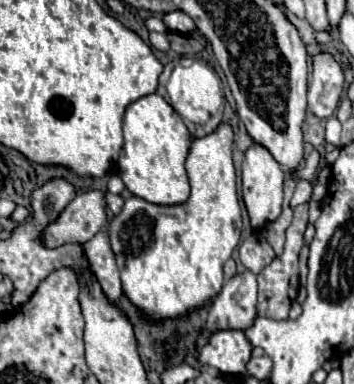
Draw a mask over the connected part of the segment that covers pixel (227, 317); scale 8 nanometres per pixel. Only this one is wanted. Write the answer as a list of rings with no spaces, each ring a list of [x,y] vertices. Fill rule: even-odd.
[[[251,271],[233,275],[219,295],[215,297],[207,325],[197,339],[197,345],[205,345],[209,335],[217,329],[245,329],[245,325],[253,325],[253,317],[257,315],[257,281]]]

